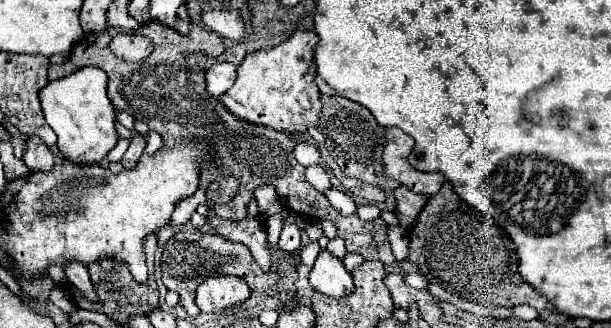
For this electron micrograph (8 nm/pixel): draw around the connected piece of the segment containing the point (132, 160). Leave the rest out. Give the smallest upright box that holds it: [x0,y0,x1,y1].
[121,137,145,169]

